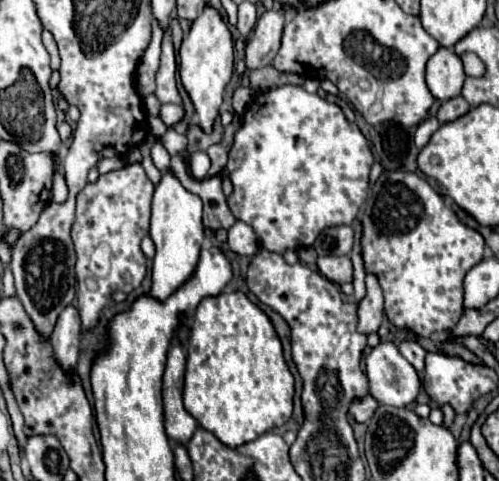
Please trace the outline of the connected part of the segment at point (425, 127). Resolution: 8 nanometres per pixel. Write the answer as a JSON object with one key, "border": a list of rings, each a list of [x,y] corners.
{"border":[[[428,117],[426,121],[422,121],[422,123],[418,125],[418,129],[416,129],[416,147],[422,149],[422,147],[430,141],[432,133],[434,133],[438,127],[440,127],[440,123],[438,123],[436,117]]]}

